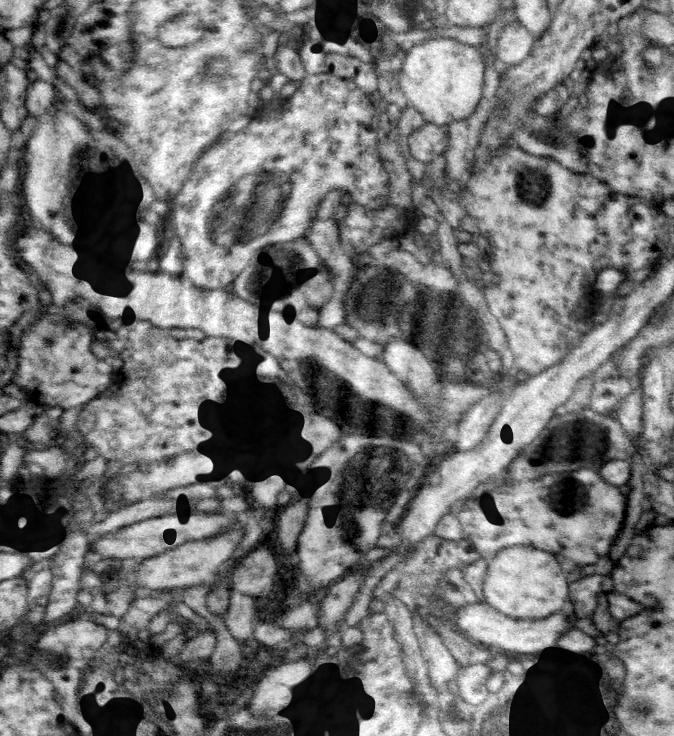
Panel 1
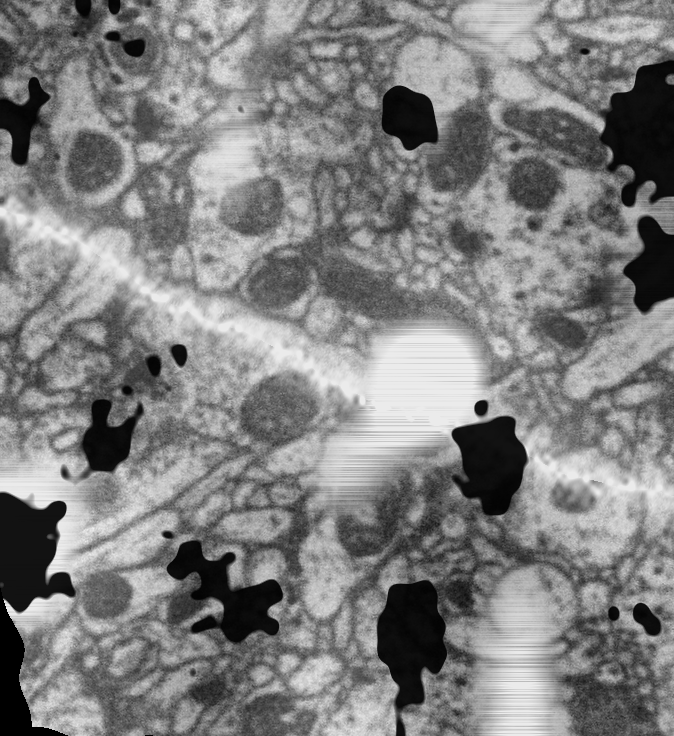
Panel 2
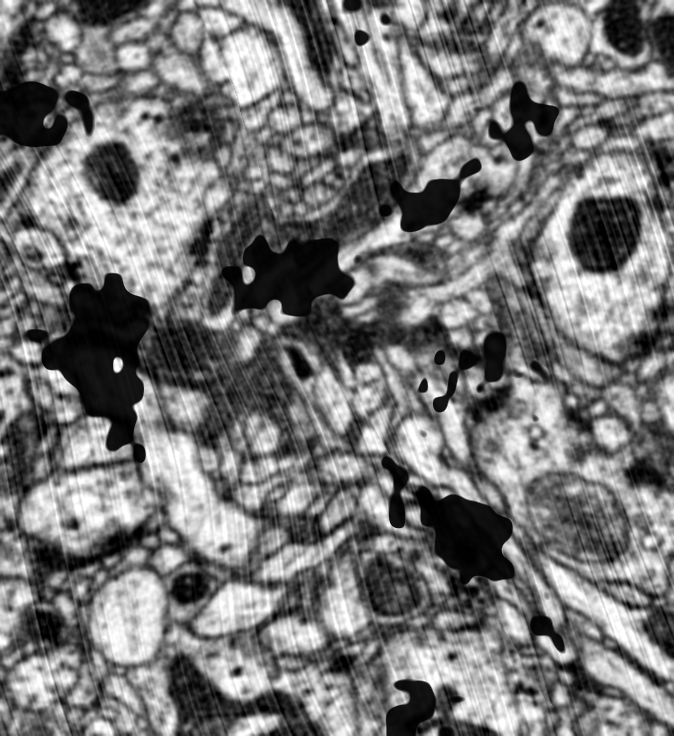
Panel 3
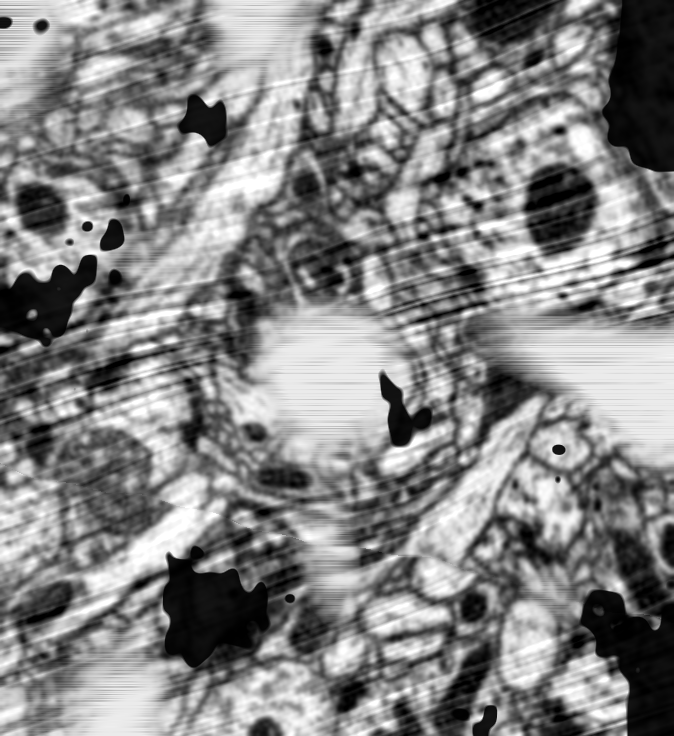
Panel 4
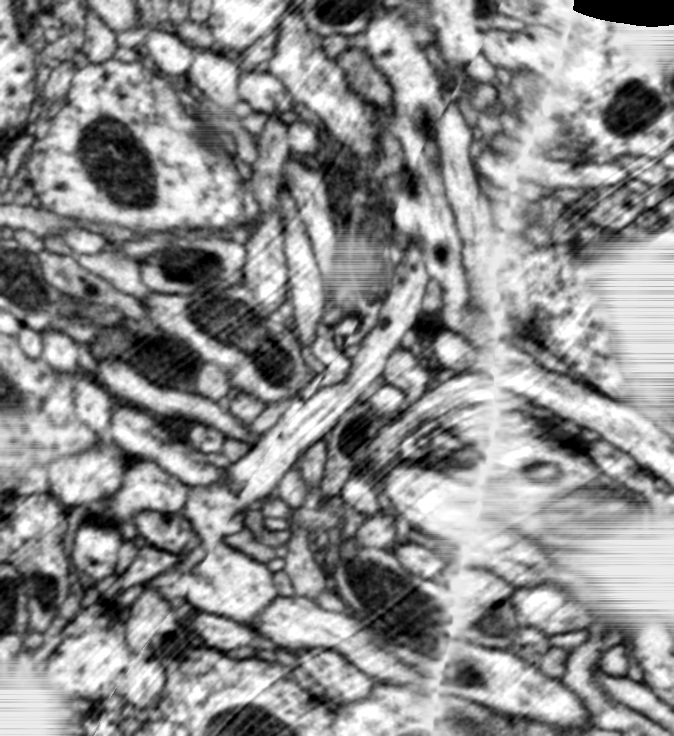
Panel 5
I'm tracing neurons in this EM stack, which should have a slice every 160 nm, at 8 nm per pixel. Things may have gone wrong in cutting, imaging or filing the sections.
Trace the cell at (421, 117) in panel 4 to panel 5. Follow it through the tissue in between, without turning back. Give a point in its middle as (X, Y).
(248, 7)

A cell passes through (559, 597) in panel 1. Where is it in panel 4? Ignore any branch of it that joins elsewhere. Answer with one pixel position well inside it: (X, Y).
(528, 639)

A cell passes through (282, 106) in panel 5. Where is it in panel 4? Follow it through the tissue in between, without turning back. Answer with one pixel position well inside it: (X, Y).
(385, 132)

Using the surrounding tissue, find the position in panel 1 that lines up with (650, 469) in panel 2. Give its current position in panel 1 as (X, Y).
(660, 479)

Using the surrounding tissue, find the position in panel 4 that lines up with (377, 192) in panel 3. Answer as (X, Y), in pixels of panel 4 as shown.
(296, 175)

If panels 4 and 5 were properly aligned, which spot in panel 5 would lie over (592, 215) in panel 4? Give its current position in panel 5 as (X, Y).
(91, 157)

